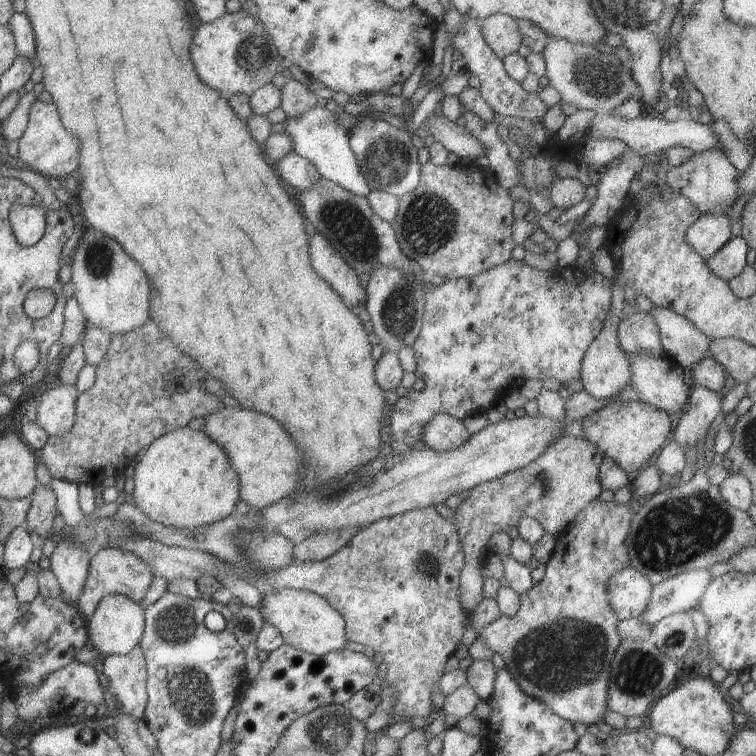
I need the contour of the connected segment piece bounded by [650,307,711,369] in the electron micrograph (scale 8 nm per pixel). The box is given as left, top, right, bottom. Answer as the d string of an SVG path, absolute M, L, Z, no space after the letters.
M654 307L651 316L661 332L664 356L680 369L690 368L709 356L711 340L684 316Z

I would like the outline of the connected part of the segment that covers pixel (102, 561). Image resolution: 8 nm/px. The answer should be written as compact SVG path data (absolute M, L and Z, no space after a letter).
M119 547L104 548L91 558L86 587L83 589L76 607L84 618L89 620L94 615L98 604L106 596L125 595L133 602L140 603L146 596L155 577L151 566L148 567L148 564L136 554L122 551Z

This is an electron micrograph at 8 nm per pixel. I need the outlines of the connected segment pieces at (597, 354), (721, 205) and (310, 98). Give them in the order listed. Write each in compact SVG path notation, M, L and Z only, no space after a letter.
M614 280L611 308L605 319L604 327L592 344L590 344L582 362L581 380L584 385L584 390L596 399L612 399L624 388L632 385L630 358L624 353L624 350L622 350L618 339L618 330L623 318L623 308L627 304L624 295L624 289Z
M712 148L694 153L685 164L670 168L667 173L667 184L675 193L687 197L701 215L726 215L731 213L739 198L737 183L740 176L741 173L728 160L724 151Z
M292 78L287 80L281 94L281 108L290 121L314 109L319 99L307 86Z

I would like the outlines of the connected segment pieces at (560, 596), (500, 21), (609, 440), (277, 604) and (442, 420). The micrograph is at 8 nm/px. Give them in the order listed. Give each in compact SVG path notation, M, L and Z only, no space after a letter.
M634 498L630 503L618 505L616 502L600 502L600 500L592 500L577 516L574 523L571 523L566 531L557 534L556 547L551 555L550 560L546 564L546 575L541 582L530 586L529 590L524 592L521 596L521 606L518 614L514 617L506 617L502 615L495 622L484 626L480 630L480 637L485 646L492 650L494 653L500 654L506 663L505 668L510 672L518 687L530 697L535 700L541 701L547 708L550 708L557 716L568 720L570 723L579 721L585 725L604 721L604 714L608 711L606 707L608 695L608 682L610 675L611 660L615 656L616 650L620 647L622 638L618 633L617 625L620 620L613 612L610 605L609 593L607 590L608 580L621 569L631 567L631 563L627 554L627 547L625 544L628 537L629 527L633 520L633 515L636 514L640 507L642 500Z
M497 13L482 20L480 28L485 42L502 60L523 46L518 19Z
M612 401L601 410L586 416L580 424L584 437L594 444L605 458L618 464L627 474L636 472L658 448L663 448L672 435L670 414L659 410L644 401Z
M283 589L262 596L258 610L266 622L278 628L286 645L317 656L344 649L346 622L322 596L303 589Z
M441 413L434 416L423 431L423 441L437 452L452 451L463 446L472 435L462 420Z

